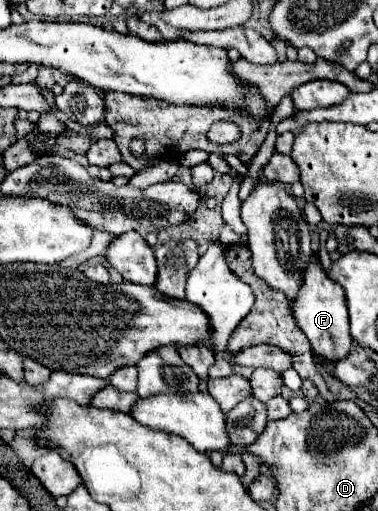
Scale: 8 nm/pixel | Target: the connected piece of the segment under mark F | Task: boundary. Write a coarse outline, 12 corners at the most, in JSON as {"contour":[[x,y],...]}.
{"contour":[[315,263],[293,317],[327,361],[353,345],[339,283]]}

